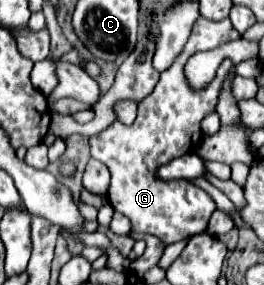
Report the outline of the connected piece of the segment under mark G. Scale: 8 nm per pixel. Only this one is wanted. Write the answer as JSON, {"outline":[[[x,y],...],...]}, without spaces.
{"outline":[[[198,18],[198,22],[192,28],[188,44],[184,46],[182,54],[174,60],[174,66],[160,74],[160,80],[152,90],[152,94],[148,94],[144,102],[140,102],[138,118],[134,120],[134,124],[126,126],[126,124],[112,122],[108,130],[102,132],[102,136],[98,134],[90,138],[92,158],[98,158],[100,162],[104,162],[112,174],[108,202],[112,204],[114,210],[118,210],[130,220],[132,234],[138,234],[138,232],[152,234],[152,236],[158,236],[162,242],[172,244],[178,240],[188,240],[206,230],[212,212],[216,210],[216,204],[212,198],[204,190],[190,184],[188,180],[160,182],[155,177],[155,173],[160,165],[167,164],[175,157],[182,156],[198,146],[198,136],[202,140],[200,122],[208,114],[216,112],[222,84],[234,66],[232,60],[226,58],[220,64],[212,84],[206,90],[196,92],[186,84],[182,74],[186,60],[194,52],[218,48],[220,44],[232,42],[236,38],[240,38],[240,34],[228,18],[220,22]]]}

